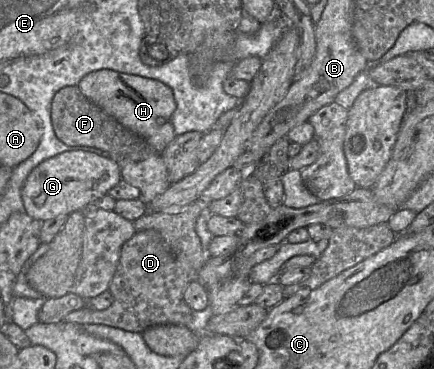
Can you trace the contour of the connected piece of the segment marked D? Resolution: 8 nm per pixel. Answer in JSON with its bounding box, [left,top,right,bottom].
[63,230,198,333]

